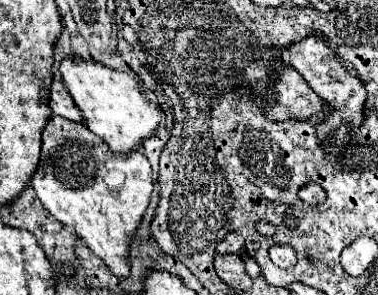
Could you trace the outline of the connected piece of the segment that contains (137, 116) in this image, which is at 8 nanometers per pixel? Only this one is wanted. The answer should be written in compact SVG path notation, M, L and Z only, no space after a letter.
M65 59L61 63L61 75L75 105L85 117L87 129L93 131L97 137L101 137L109 145L109 151L113 153L137 151L145 139L155 135L161 123L161 115L147 101L145 93L141 93L139 83L133 75L109 69L97 61L85 63L77 59Z

